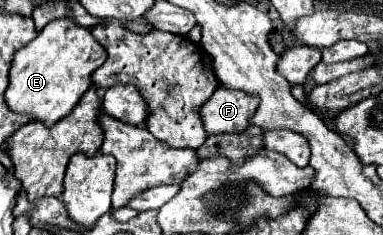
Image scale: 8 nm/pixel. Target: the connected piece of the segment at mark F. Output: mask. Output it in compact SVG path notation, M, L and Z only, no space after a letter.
M217 87L211 99L201 107L205 131L211 133L239 133L245 131L255 113L259 97L229 87Z

